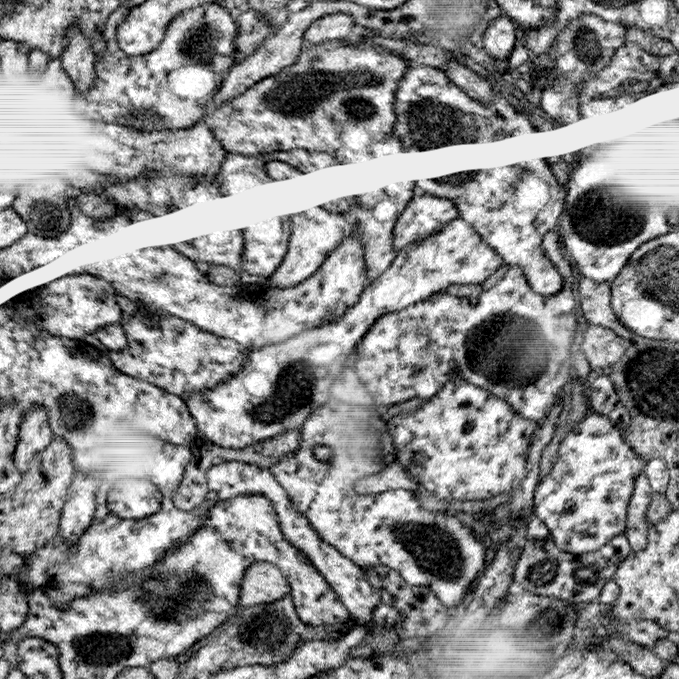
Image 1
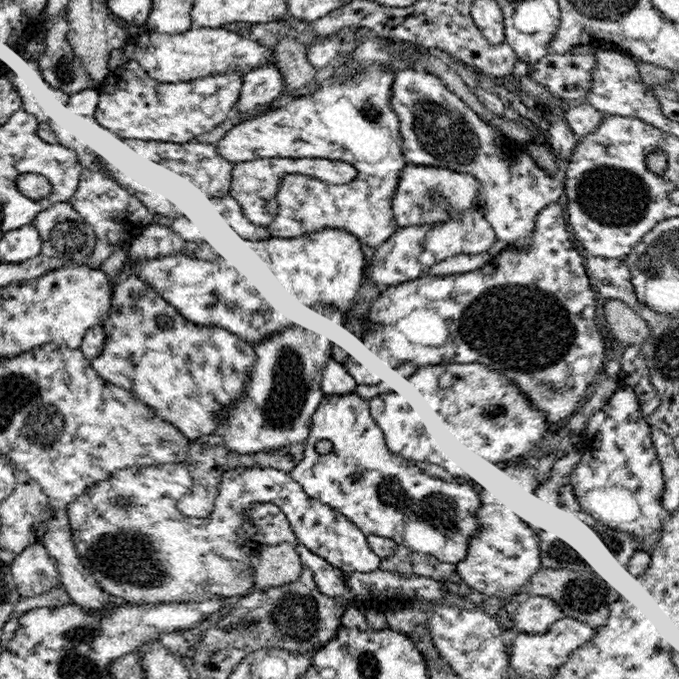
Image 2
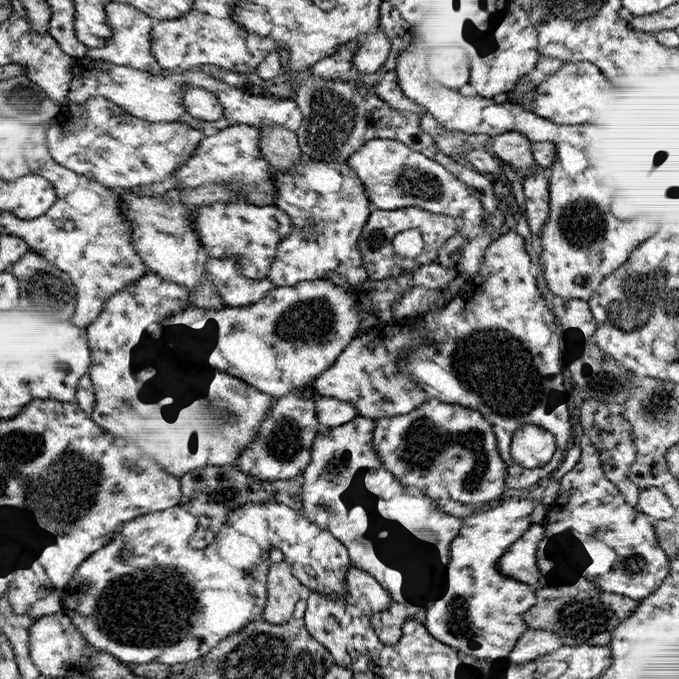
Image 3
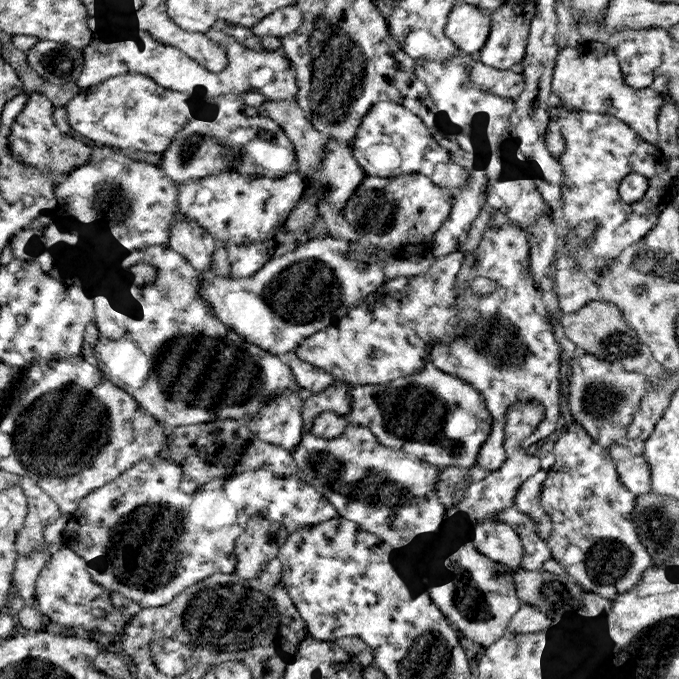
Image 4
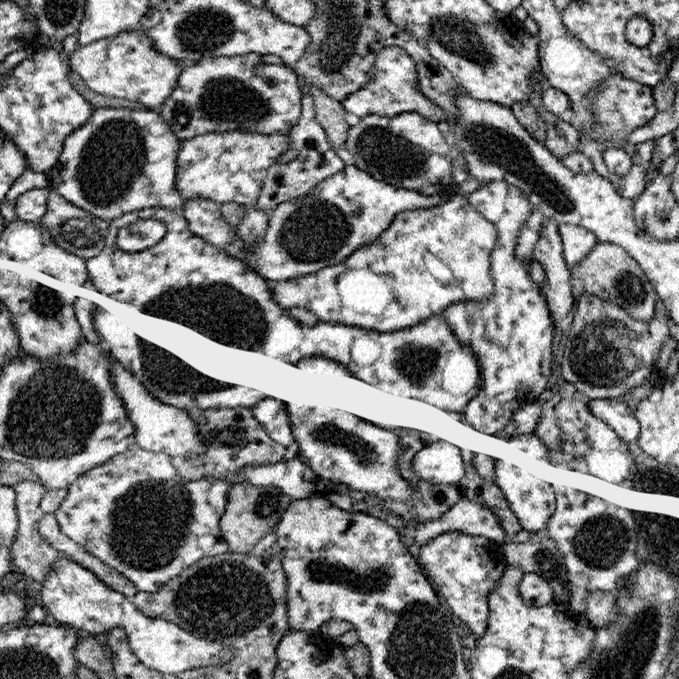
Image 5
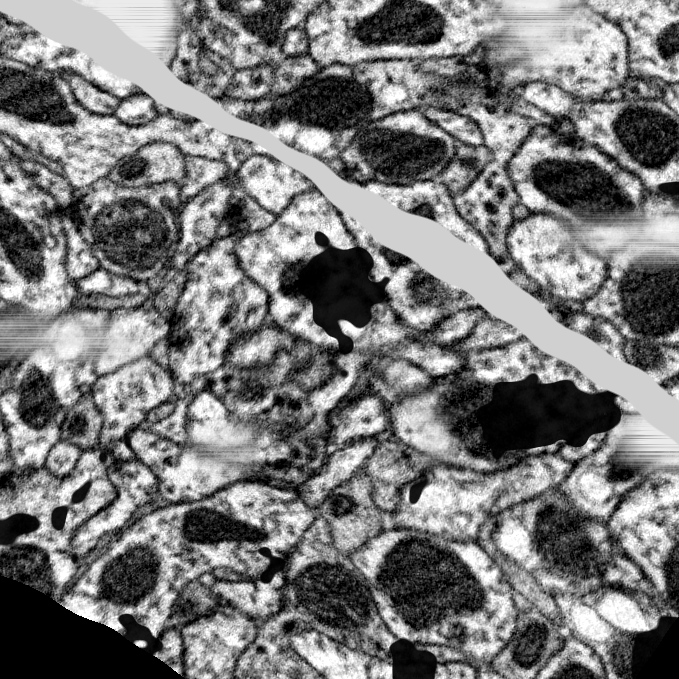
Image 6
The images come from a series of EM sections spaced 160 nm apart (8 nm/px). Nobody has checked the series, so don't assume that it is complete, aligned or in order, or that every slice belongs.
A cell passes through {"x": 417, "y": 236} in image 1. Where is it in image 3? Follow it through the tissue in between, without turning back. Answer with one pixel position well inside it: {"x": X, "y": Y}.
{"x": 380, "y": 260}

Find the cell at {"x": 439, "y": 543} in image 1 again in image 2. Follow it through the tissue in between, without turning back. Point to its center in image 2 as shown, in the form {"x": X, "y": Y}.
{"x": 391, "y": 498}

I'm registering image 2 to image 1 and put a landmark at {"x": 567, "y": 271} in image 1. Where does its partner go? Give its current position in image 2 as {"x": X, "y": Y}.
{"x": 581, "y": 251}

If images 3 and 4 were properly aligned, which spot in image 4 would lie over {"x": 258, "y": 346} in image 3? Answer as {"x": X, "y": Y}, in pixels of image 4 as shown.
{"x": 256, "y": 306}

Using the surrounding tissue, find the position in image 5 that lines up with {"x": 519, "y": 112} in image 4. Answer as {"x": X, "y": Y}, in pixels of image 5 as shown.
{"x": 525, "y": 60}

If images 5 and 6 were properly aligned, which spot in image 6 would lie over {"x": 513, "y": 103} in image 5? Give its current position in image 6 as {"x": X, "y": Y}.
{"x": 326, "y": 55}

